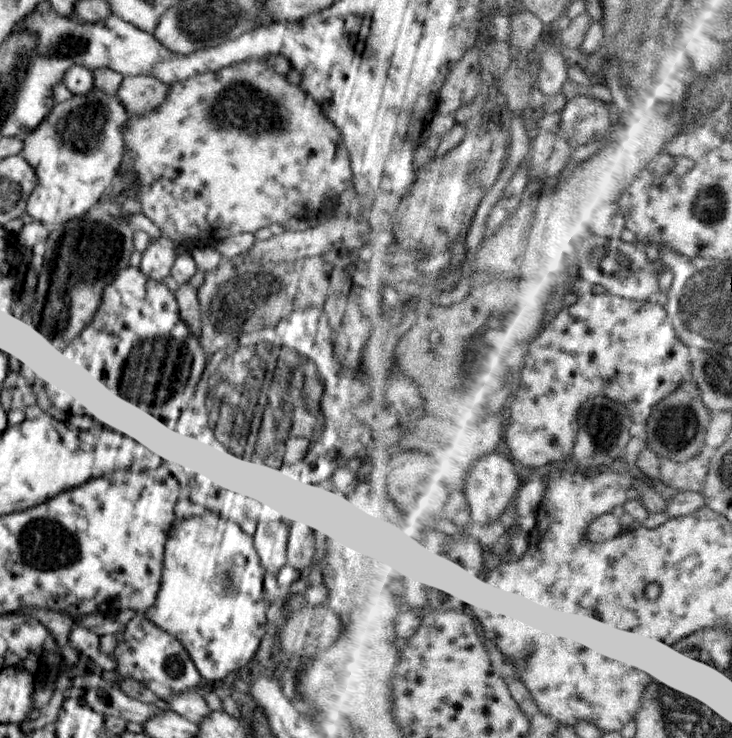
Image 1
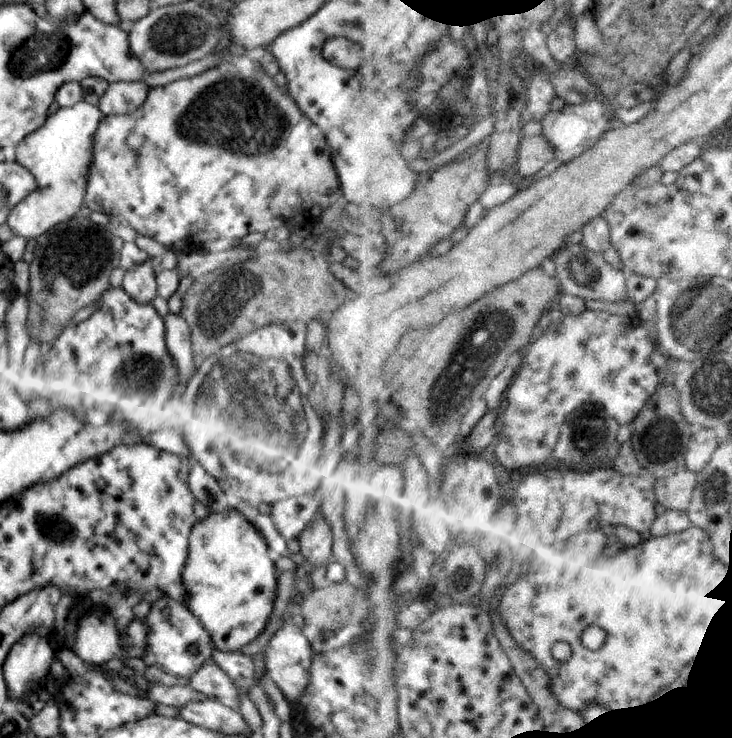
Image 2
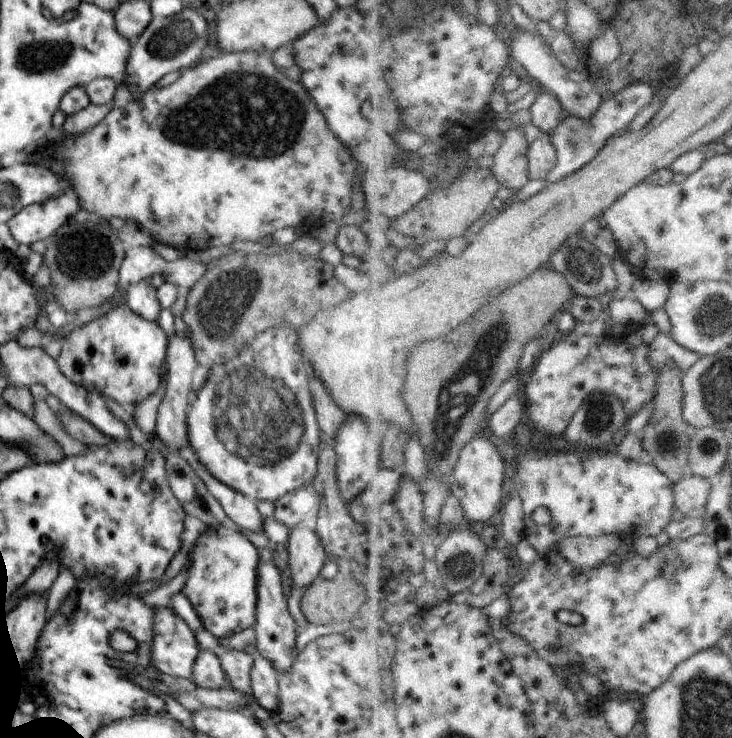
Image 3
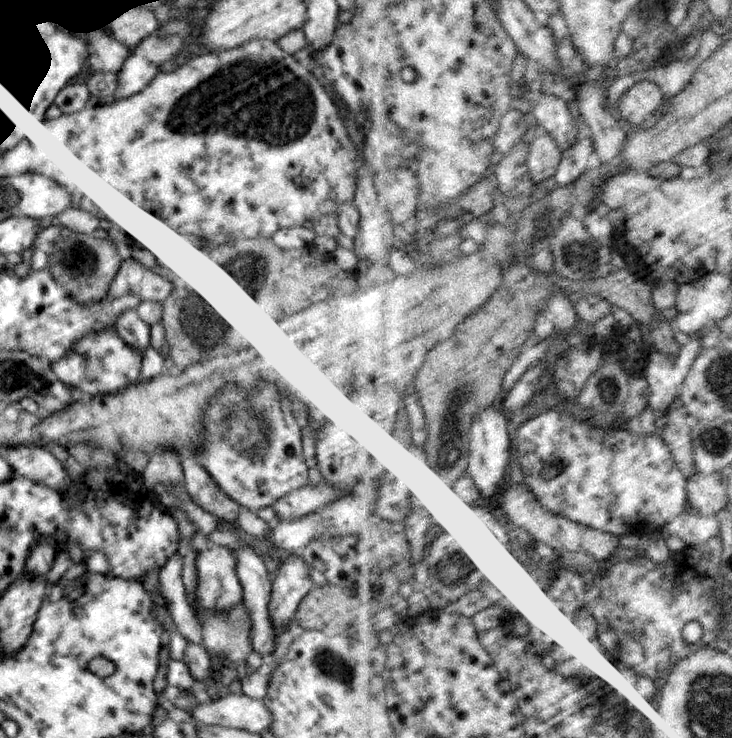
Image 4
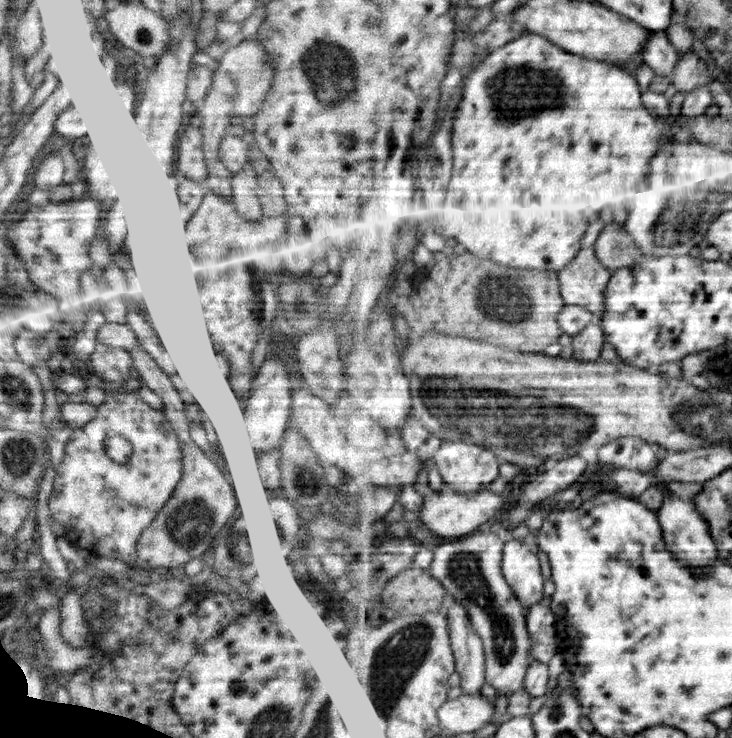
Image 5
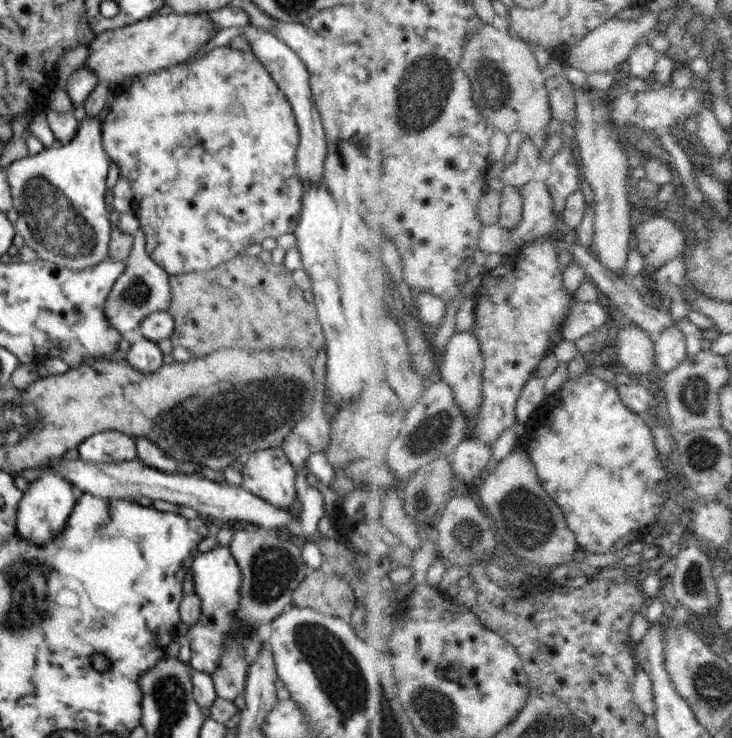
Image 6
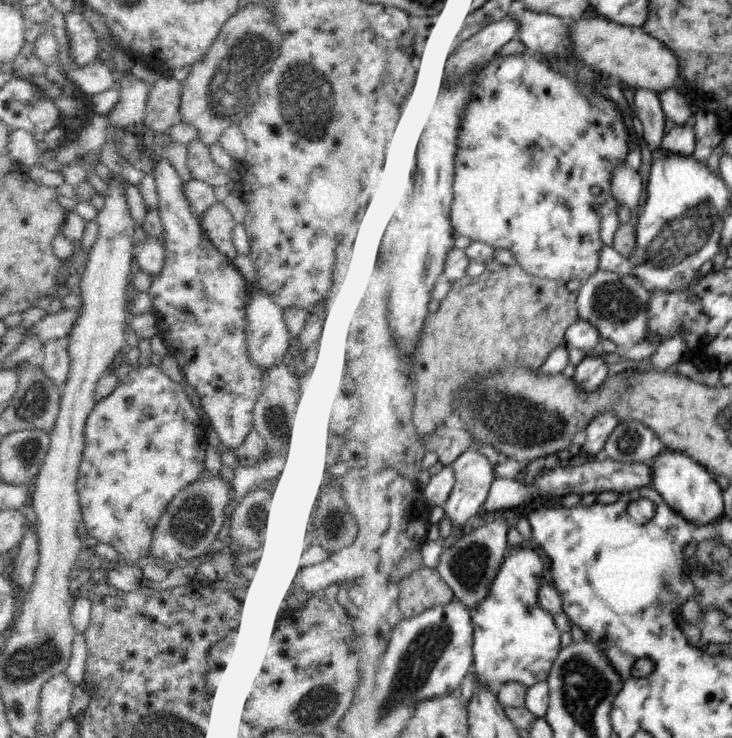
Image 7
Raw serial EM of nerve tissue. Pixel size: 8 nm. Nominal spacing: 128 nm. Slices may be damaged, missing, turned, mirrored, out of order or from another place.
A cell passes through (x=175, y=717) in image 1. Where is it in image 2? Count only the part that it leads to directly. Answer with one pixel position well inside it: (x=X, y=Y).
(x=207, y=712)

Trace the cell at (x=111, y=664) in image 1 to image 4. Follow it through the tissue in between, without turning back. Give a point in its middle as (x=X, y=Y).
(x=61, y=709)

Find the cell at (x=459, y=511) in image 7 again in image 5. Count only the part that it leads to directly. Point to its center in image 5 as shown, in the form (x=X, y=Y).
(x=467, y=468)

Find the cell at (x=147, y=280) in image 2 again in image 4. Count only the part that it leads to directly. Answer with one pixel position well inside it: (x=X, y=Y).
(x=131, y=327)

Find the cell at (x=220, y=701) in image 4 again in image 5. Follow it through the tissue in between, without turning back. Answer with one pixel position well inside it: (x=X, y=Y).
(x=459, y=715)

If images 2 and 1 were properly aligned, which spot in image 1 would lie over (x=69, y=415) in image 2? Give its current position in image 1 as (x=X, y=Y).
(x=53, y=431)

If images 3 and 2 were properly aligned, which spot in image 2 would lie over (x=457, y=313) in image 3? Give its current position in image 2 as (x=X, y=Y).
(x=449, y=311)

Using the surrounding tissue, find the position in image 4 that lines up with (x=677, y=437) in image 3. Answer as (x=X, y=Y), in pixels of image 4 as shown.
(x=685, y=428)

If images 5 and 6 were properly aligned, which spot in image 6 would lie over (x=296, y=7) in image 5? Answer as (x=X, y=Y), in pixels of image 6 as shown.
(x=460, y=16)

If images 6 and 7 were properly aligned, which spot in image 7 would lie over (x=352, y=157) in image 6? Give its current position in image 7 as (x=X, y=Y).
(x=370, y=154)

